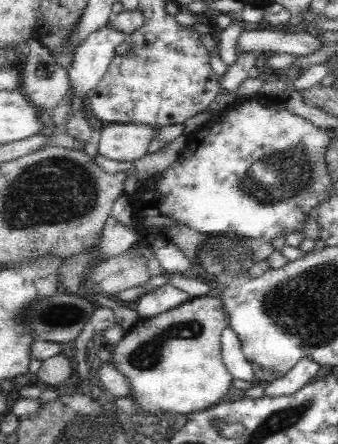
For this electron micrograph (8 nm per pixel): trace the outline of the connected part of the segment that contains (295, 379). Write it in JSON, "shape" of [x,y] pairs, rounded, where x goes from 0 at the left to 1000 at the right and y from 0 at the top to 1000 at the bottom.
{"shape":[[[920,809],[885,813],[852,840],[840,842],[840,849],[778,867],[778,890],[787,894],[840,894],[843,887],[876,885],[893,869],[938,854],[950,836],[941,820]]]}

